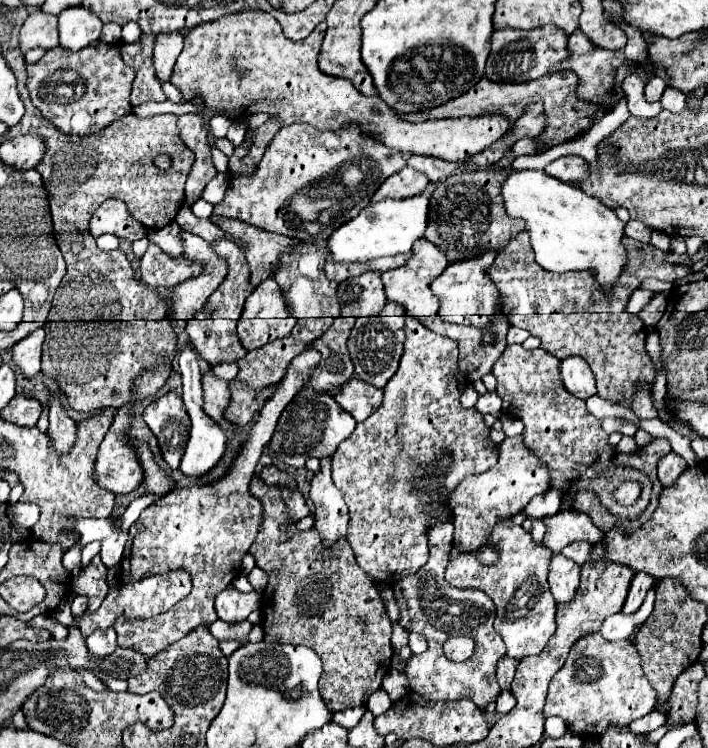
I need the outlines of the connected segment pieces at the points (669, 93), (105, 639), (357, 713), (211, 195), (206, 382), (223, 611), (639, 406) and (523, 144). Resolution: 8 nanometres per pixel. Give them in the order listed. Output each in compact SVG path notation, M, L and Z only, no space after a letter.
M667 85L665 91L663 91L663 95L661 95L661 105L663 105L663 109L669 109L673 113L679 113L679 111L685 109L685 99L687 97L679 89Z
M113 627L109 629L97 629L95 633L91 633L87 637L87 647L91 647L89 651L99 655L99 657L105 657L107 653L113 653L115 647L117 647L117 633Z
M360 706L334 712L331 721L337 723L337 725L341 725L341 727L345 727L345 729L351 729L363 717L365 709L365 707Z
M217 173L217 175L207 183L207 189L203 189L201 197L203 197L205 201L217 205L217 203L223 199L225 191L227 191L227 183L229 183L227 175L225 175L225 173Z
M209 371L209 373L203 375L201 383L203 383L203 393L205 393L203 395L203 401L205 401L203 403L203 411L213 421L217 421L217 423L223 425L223 421L225 421L225 409L227 409L227 403L231 399L227 381L213 377L213 373Z
M233 585L223 589L215 599L218 619L235 623L247 619L247 615L261 607L259 593L241 593Z
M639 383L639 389L633 397L633 411L639 419L655 419L657 417L657 411L651 403L651 387Z
M525 137L525 139L521 139L519 143L515 143L513 147L511 147L511 155L513 157L519 157L519 155L535 155L537 151L535 151L535 143L529 139L529 137Z

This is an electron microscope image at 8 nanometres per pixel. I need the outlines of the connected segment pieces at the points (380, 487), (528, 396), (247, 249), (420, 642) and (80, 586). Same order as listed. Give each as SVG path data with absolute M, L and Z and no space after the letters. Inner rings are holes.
M413 317L405 319L405 335L407 339L405 339L403 357L399 361L397 373L389 379L389 383L383 389L385 397L381 407L367 421L357 423L353 435L339 445L331 461L333 483L345 495L345 503L351 515L347 541L353 547L359 567L375 583L383 583L383 585L395 585L395 581L415 573L419 567L427 563L429 551L427 551L425 533L429 525L447 519L449 515L447 499L451 491L459 485L463 477L479 475L497 463L497 445L489 439L489 427L485 425L483 415L475 407L463 409L459 401L463 393L463 377L459 375L459 367L457 367L457 355L459 355L457 341L431 333L421 321L415 321ZM441 449L447 449L449 453L453 453L453 463L443 483L445 501L441 505L431 505L421 495L415 497L411 493L411 479L421 473L419 469L433 473L433 465L437 463Z
M507 345L491 373L497 377L495 391L503 399L503 411L525 423L523 443L547 465L551 487L561 491L561 511L569 511L577 491L589 489L591 477L601 479L623 467L615 463L617 449L609 443L599 419L587 411L585 401L567 393L557 367L559 359L543 349L525 351L521 345Z
M211 217L211 221L227 235L231 235L245 253L251 269L249 281L253 287L275 275L275 269L279 267L279 257L285 251L303 245L303 241L295 241L279 233L263 233L263 229L243 225L243 221L231 221L229 217Z
M411 633L409 635L409 647L415 655L421 654L427 649L427 639L419 633Z
M97 555L77 577L73 577L73 583L71 583L73 593L85 595L89 599L89 607L87 607L85 613L95 611L109 591L107 573L103 573L103 571L107 571L107 569L105 569L101 557Z

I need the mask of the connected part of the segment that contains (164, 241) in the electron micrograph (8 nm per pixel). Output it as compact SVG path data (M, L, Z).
M173 221L173 223L165 225L163 229L149 229L149 231L147 231L147 239L149 239L153 245L159 245L159 249L163 249L167 255L171 255L171 257L181 257L183 249L181 249L179 231L181 231L181 227Z

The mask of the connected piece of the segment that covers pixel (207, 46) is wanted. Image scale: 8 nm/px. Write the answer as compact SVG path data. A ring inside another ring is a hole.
M245 11L245 13L225 15L217 21L197 25L185 35L185 47L171 73L171 83L183 93L183 97L187 101L191 101L199 93L203 97L203 101L207 103L207 107L211 107L215 111L215 115L225 115L231 121L241 121L255 113L269 113L271 117L279 119L281 125L309 123L309 125L315 125L315 129L327 129L333 133L343 129L343 125L357 123L359 129L363 129L363 135L375 137L389 149L407 151L413 155L437 157L437 159L445 159L445 161L465 161L465 159L473 157L475 153L483 151L485 147L489 147L491 143L495 143L497 139L501 139L503 133L507 133L509 121L503 115L433 119L433 121L423 121L423 123L409 123L409 121L401 119L397 113L393 113L389 109L389 105L379 95L365 97L351 85L351 81L339 79L339 77L327 77L317 67L323 33L325 33L325 23L317 25L311 31L311 35L305 37L303 41L291 41L285 37L281 25L275 21L275 17L271 13Z

